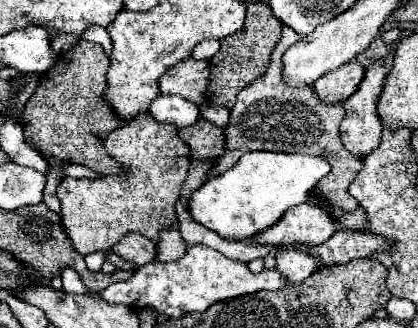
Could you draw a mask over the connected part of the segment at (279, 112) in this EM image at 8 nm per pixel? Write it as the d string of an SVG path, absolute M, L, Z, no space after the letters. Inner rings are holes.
M282 26L282 36L278 46L272 52L270 66L262 78L246 86L230 110L230 121L226 127L226 150L224 154L214 162L210 176L224 174L230 170L242 154L252 150L274 150L274 152L298 152L298 154L312 154L312 156L326 156L332 170L330 174L316 184L314 192L324 196L334 208L342 210L354 210L358 202L350 196L348 186L356 178L358 170L362 168L362 160L356 156L350 156L350 152L344 148L340 140L340 122L344 116L342 104L326 106L314 96L312 88L286 88L282 84L282 54L298 42L300 36L290 28Z

